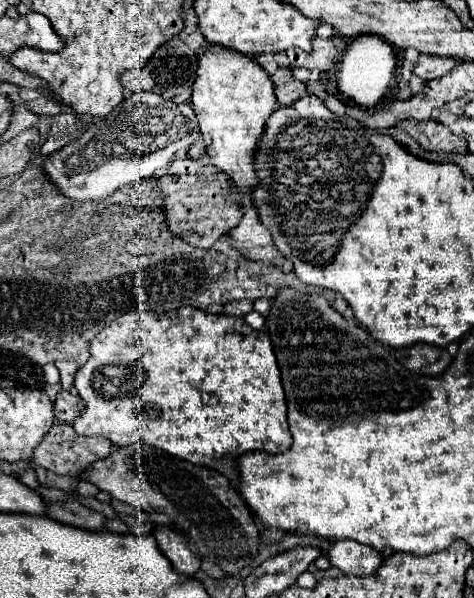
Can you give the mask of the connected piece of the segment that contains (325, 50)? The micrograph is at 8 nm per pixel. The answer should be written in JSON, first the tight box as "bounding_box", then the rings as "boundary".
{"bounding_box":[309,38,335,70],"boundary":[[[315,38],[313,42],[313,50],[309,52],[311,58],[313,58],[313,64],[315,68],[319,70],[329,70],[333,66],[333,58],[335,58],[335,46],[329,42],[329,40],[319,40]]]}

